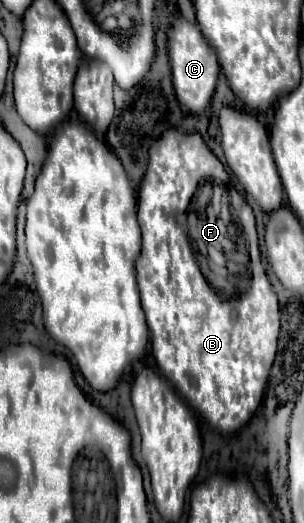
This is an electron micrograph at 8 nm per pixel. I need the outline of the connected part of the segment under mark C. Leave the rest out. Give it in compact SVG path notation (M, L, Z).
M176 16L168 36L168 56L172 66L172 84L178 102L190 114L202 114L212 100L216 80L220 74L220 66L216 64L216 52L212 52L212 48L208 48L208 44L200 40L200 28L196 28L196 24L188 24L182 16Z

